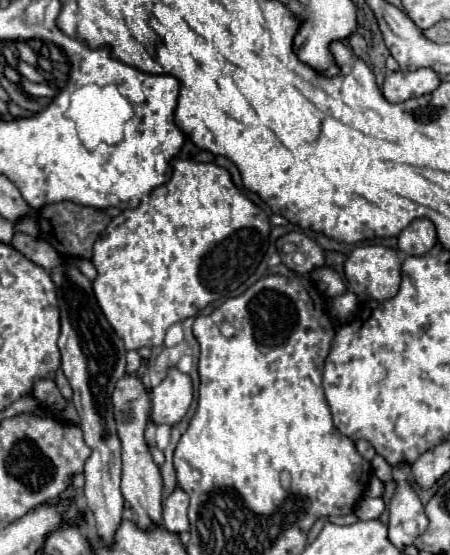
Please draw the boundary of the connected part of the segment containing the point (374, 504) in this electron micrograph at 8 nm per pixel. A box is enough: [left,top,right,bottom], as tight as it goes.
[356,496,384,520]

